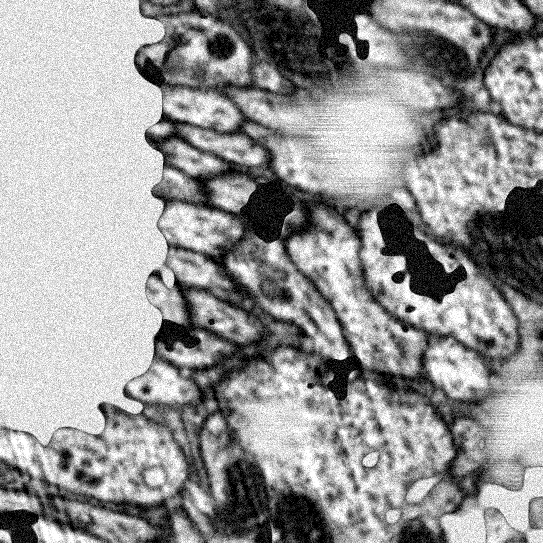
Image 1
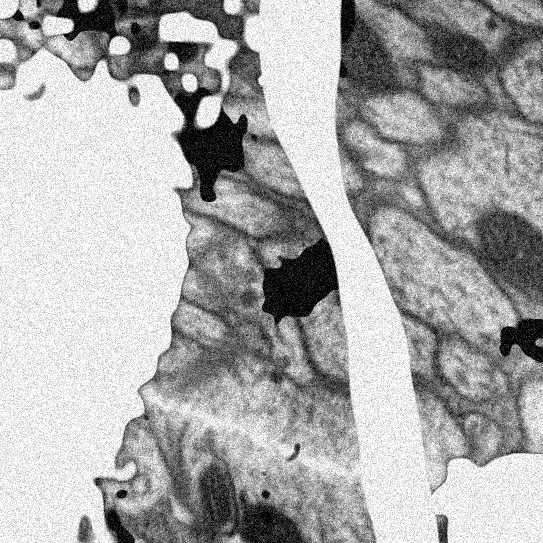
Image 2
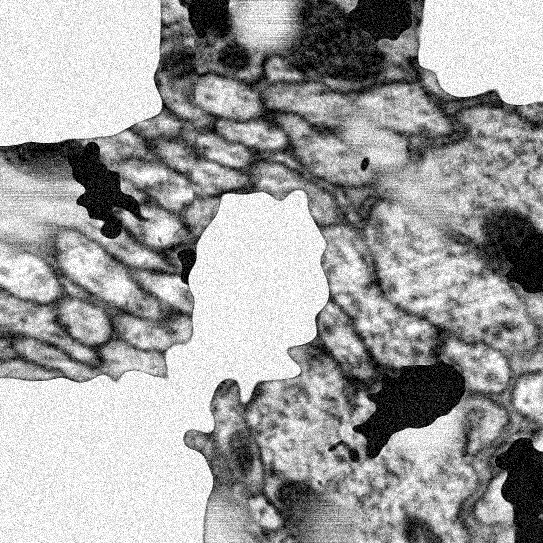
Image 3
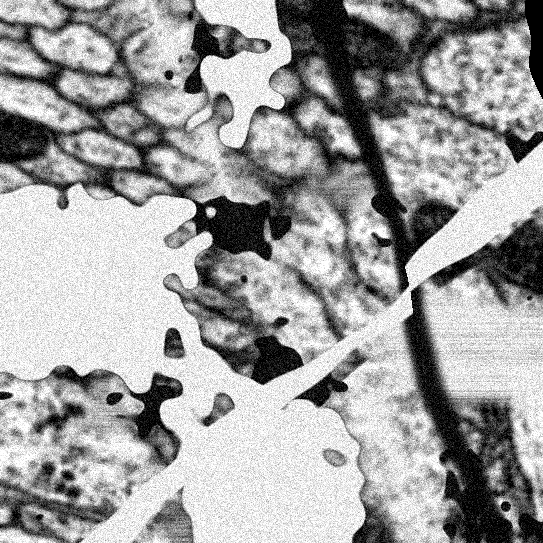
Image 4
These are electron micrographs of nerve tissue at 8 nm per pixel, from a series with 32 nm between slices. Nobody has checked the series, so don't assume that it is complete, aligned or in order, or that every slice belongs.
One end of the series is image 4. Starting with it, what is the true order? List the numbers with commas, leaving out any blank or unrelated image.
4, 1, 2, 3

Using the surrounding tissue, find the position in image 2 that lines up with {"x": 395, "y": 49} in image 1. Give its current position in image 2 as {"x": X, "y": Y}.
{"x": 419, "y": 40}

